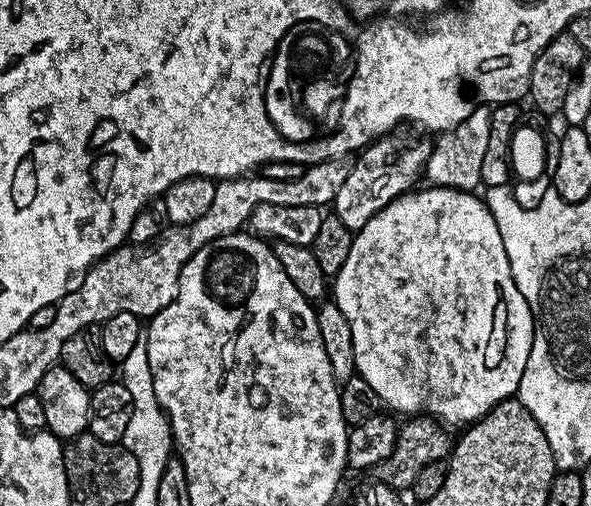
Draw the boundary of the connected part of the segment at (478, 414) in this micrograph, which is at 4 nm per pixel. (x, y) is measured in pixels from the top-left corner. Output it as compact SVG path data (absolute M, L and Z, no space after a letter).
M428 185L427 190L419 189L412 189L394 198L385 208L381 208L381 212L371 217L365 228L354 231L349 256L345 264L341 264L341 272L333 275L333 303L345 314L352 329L355 373L372 386L380 403L388 411L396 415L407 414L403 416L430 416L448 427L466 428L484 418L497 404L518 395L521 376L525 372L525 364L529 364L529 352L533 348L535 317L513 280L509 256L505 256L505 240L501 240L501 228L497 228L497 220L493 220L493 212L489 212L486 201L478 193L469 190L433 185Z

